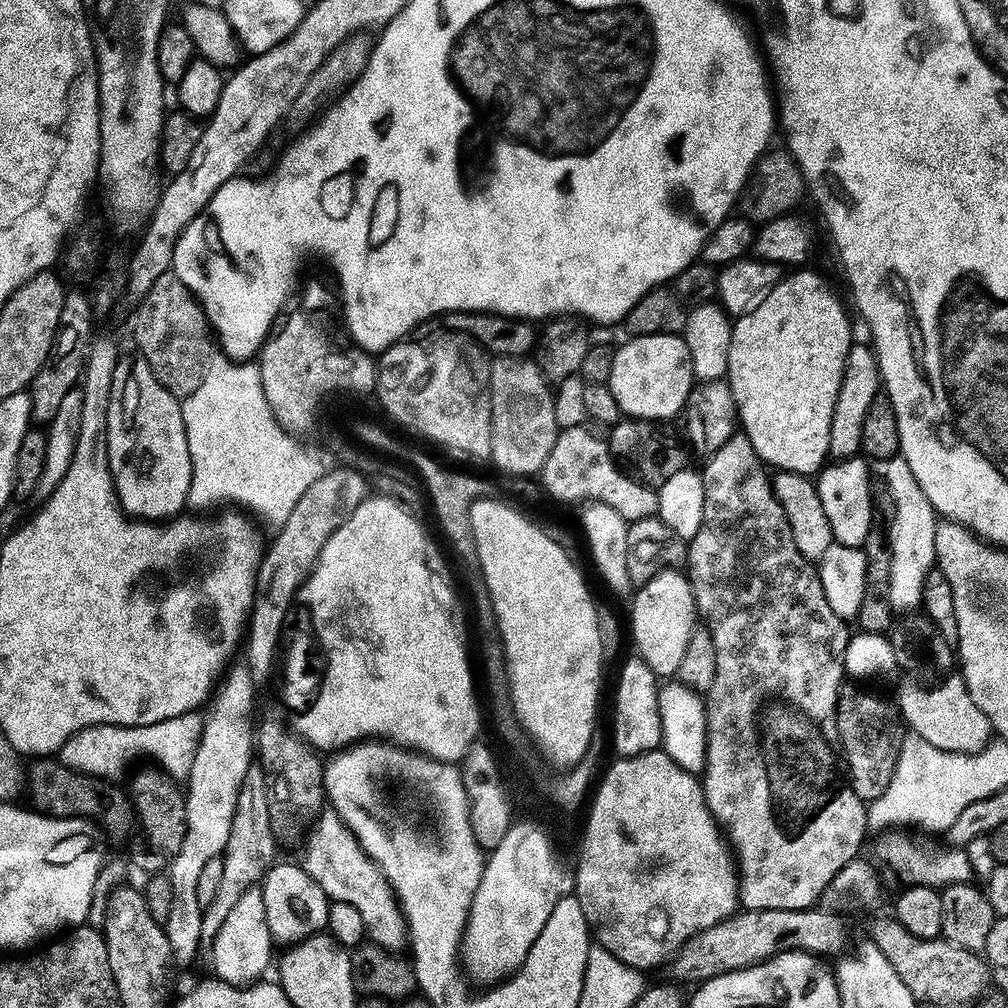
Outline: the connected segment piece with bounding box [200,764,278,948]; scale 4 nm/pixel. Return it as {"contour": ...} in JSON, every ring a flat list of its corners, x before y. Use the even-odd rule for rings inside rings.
{"contour":[[258,764,248,767,243,784,239,788,238,798,235,802,234,817,230,824,229,841,226,842,221,860,222,877,218,885,218,891,210,906,204,909,202,920,201,947,211,947,213,938,217,936,222,922,230,914,231,907,242,898,242,894,255,887,264,877,265,873,275,863,276,843,278,843,275,832,272,831,270,822,268,794,268,777]]}

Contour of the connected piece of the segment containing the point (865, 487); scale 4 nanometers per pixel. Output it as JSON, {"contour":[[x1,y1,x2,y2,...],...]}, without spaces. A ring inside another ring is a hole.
{"contour":[[860,454,840,458,821,468,814,480,818,498,822,498,822,510,830,522,832,539,842,546,863,548,874,527,872,480,868,476,868,467,869,461]]}

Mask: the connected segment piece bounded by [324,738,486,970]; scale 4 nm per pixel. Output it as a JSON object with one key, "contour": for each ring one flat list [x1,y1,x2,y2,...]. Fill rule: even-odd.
{"contour":[[365,738,337,751,335,754,329,755,324,764,324,795,327,803,330,808,332,804,331,811,344,821,345,826,353,832,356,840,364,847,364,853,381,868,384,877,391,884,392,891,396,893,397,901,408,921,410,949,412,948,413,956,411,959,414,961,415,967,420,970,423,968,452,968,455,964,457,967,464,924,468,920,468,911,472,905,474,894,478,890,478,882,484,873,486,852,474,838,472,823,468,821,468,801,461,795,461,788,460,768,455,763,447,760,434,760,431,756,425,756,423,752,402,748,399,744,379,738]]}

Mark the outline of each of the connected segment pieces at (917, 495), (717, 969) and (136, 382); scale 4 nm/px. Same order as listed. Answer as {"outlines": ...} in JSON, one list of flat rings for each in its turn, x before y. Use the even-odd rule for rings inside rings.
{"outlines":[[[894,455,883,461,882,478,892,495,894,518,887,525,888,546,892,549,890,562,890,582,888,583,888,601,897,613,904,612,921,603,924,598,926,574,935,565,934,534,938,523,938,513,932,509,930,498,922,494,918,478,910,471,910,462,902,455]],[[818,909,737,911,722,923,692,936,673,953,666,966,670,974,669,979,678,984,701,984,722,973,760,963,780,952,798,949,819,956,838,952,846,942,846,926,836,915]],[[137,355,135,359,121,359,113,374,105,432,108,468,113,486,116,487,116,499,129,517,149,522,164,522,169,518,179,517,188,504,191,458,187,448,186,426,183,425,181,401,172,396,170,390,162,386,162,382,158,382,154,370,144,356]]]}

